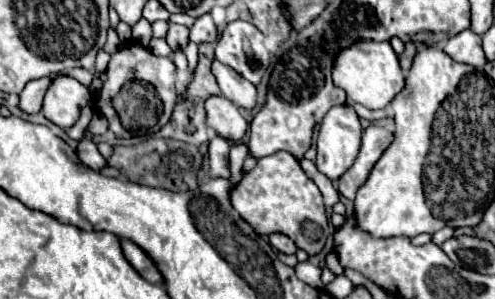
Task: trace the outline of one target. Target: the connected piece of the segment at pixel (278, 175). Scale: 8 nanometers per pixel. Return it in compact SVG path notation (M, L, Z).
M277 151L265 159L259 159L255 169L247 173L231 191L231 203L259 235L285 233L299 249L307 251L307 255L321 253L327 243L329 219L321 191L303 173L299 161L293 159L293 155L287 151Z

